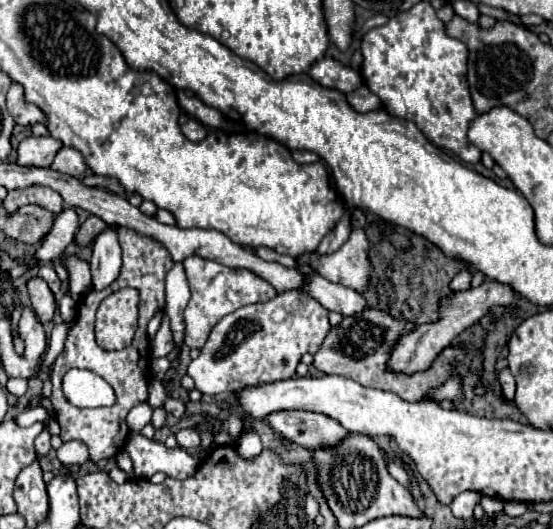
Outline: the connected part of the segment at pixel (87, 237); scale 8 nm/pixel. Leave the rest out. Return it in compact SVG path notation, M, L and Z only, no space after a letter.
M89 215L87 221L81 225L81 235L77 237L77 245L79 245L79 247L91 245L91 243L95 241L95 237L97 237L101 231L105 231L107 227L117 227L117 225L107 225L103 219L99 219L99 217L95 217L95 215Z

